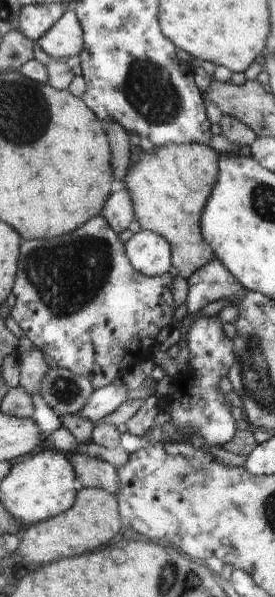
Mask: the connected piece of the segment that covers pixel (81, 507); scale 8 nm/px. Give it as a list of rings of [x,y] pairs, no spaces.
[[[81,488],[78,500],[67,512],[51,519],[28,526],[20,535],[17,553],[29,563],[43,565],[63,557],[81,555],[85,551],[95,551],[101,543],[105,545],[115,535],[119,535],[121,521],[117,511],[116,496],[101,488]]]

